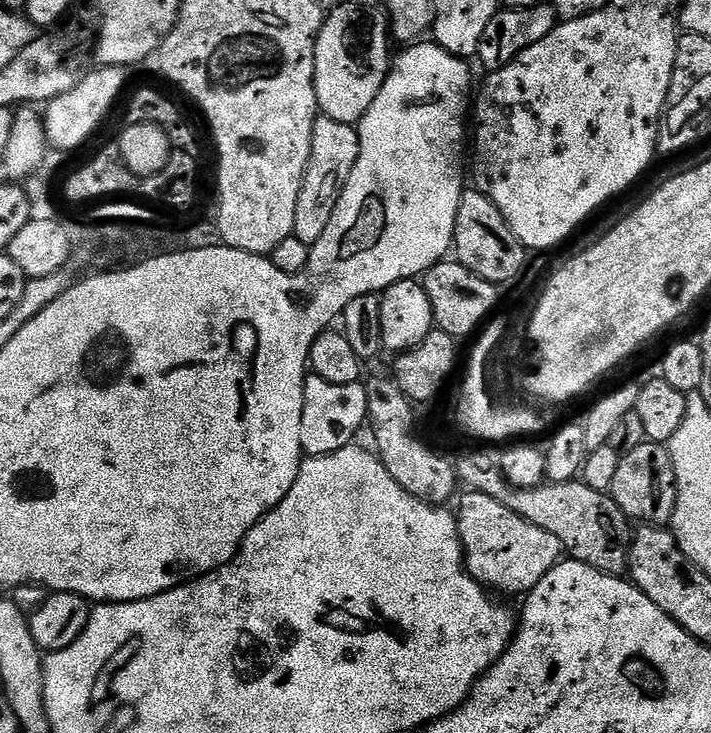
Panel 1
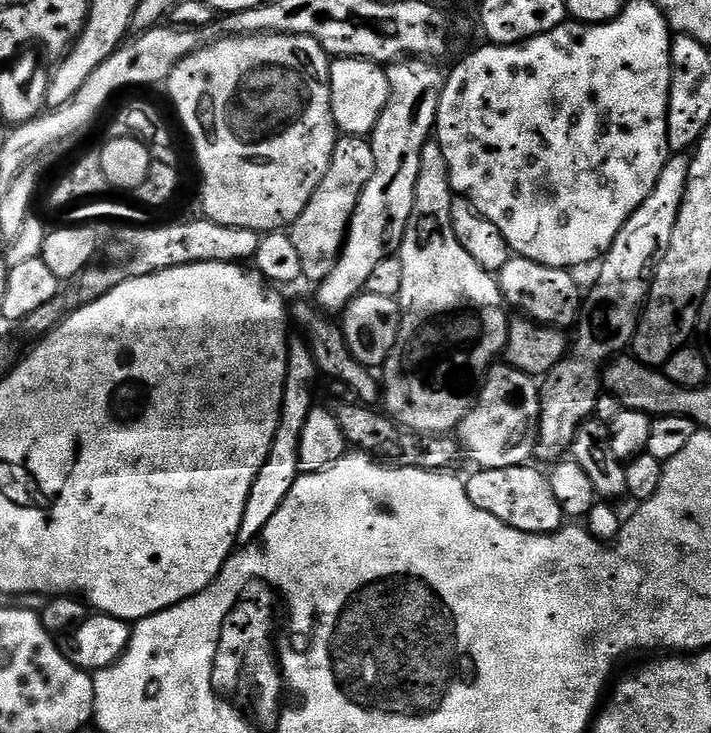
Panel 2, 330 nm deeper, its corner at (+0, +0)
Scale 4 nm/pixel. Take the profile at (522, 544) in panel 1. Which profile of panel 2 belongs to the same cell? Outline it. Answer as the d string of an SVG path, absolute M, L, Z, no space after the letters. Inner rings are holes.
M526 463L522 466L476 470L476 473L466 480L470 502L494 513L503 524L523 532L533 532L539 536L557 532L559 528L565 527L564 511L562 506L558 506L558 498L554 498L554 490L547 475L532 467L531 463Z

